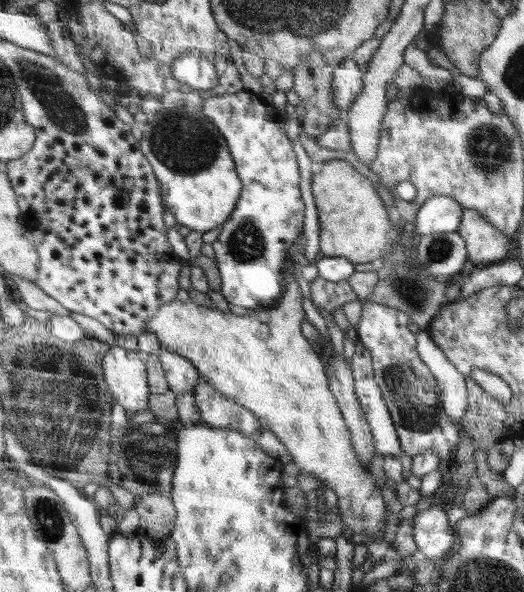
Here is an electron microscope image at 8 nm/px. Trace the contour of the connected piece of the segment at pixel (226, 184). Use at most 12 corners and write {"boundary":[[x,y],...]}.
{"boundary":[[201,113],[140,125],[165,209],[193,231],[225,224],[241,180]]}

